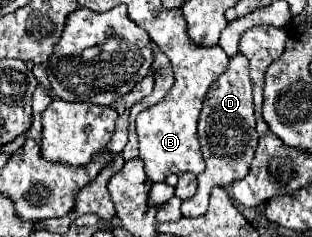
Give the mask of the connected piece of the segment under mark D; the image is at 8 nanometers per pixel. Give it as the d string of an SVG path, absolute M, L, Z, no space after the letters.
M237 54L229 60L229 68L217 78L211 90L205 96L203 110L199 116L199 142L201 154L205 160L205 170L197 176L199 188L197 194L181 204L183 216L203 216L209 206L209 196L215 186L227 186L235 180L241 180L249 174L249 166L253 154L257 150L257 130L255 130L255 116L253 116L253 96L251 96L251 82L247 74L247 58Z

